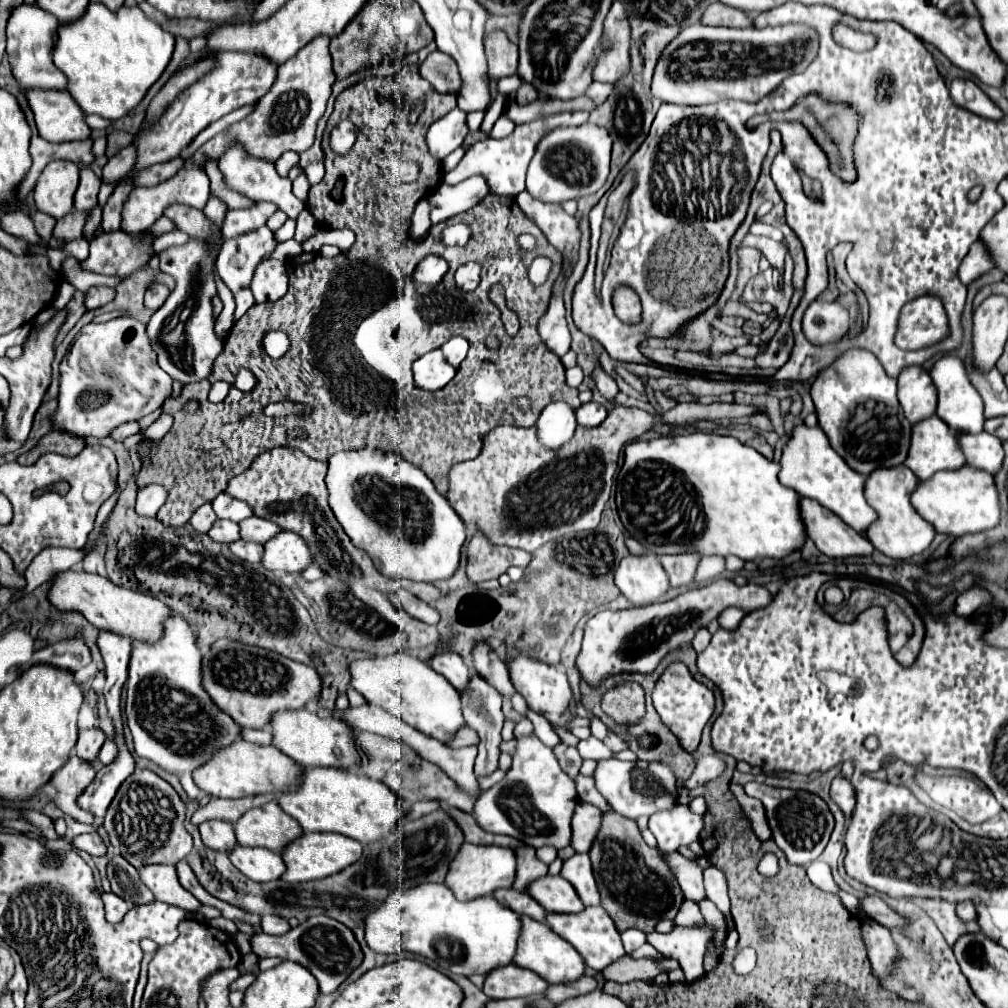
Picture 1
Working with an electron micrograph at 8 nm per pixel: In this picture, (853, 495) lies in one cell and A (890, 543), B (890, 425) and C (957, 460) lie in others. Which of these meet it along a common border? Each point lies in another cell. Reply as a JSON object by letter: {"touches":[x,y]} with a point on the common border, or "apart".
{"A":{"touches":[869,504]},"B":{"touches":[838,453]},"C":"apart"}

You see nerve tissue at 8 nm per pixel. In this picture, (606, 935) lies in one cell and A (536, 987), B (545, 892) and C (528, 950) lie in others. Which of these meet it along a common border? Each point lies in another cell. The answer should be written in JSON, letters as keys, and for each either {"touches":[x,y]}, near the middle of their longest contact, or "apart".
{"A":"apart","B":{"touches":[565,912]},"C":{"touches":[567,941]}}

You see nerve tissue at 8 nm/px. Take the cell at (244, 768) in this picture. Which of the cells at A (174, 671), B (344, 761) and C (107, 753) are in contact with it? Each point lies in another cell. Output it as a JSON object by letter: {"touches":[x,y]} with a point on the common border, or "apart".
{"A":{"touches":[206,761]},"B":{"touches":[286,755]},"C":"apart"}

